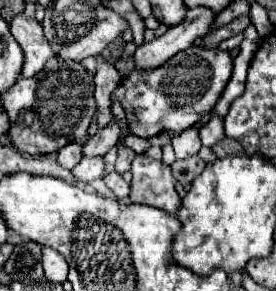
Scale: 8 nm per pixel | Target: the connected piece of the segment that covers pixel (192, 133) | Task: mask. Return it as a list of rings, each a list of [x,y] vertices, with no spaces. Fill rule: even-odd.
[[[190,127],[182,133],[172,133],[172,131],[166,131],[170,135],[170,141],[174,145],[174,151],[176,151],[176,159],[188,159],[192,155],[196,155],[200,151],[200,137],[198,137],[198,129],[196,127]]]

